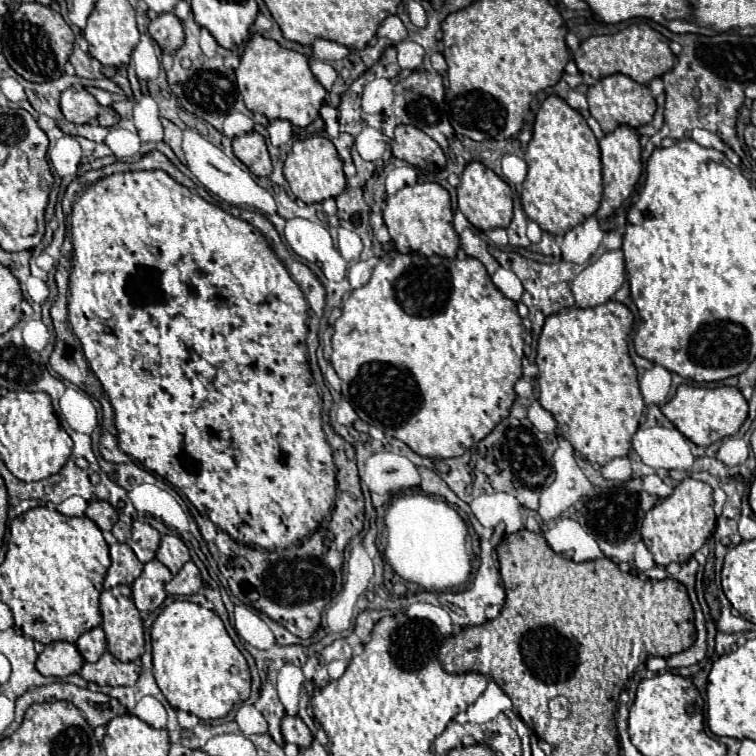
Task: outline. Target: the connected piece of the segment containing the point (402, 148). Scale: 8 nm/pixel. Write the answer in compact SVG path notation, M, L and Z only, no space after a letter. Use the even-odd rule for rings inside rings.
M397 125L395 137L391 141L391 151L397 159L407 161L423 171L439 171L445 167L447 159L437 141L425 135L415 125Z

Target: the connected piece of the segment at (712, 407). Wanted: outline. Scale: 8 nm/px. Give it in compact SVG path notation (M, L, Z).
M679 385L673 399L669 399L661 407L663 415L695 445L707 447L723 437L731 437L739 431L743 421L747 419L747 401L735 387L693 387Z

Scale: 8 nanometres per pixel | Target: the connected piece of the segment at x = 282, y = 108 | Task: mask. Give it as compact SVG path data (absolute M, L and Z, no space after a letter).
M259 33L251 35L251 39L247 41L235 75L239 93L243 95L247 109L253 113L263 113L269 121L287 119L297 127L307 127L319 117L319 107L327 97L327 91L311 73L305 55L285 49L277 41L267 39Z

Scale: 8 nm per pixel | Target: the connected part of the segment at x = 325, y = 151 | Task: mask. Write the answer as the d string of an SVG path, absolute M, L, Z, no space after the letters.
M313 135L307 139L297 139L291 147L291 153L285 159L283 175L293 191L293 195L305 203L321 203L325 199L337 197L345 189L345 173L343 173L343 161L337 155L335 145L321 135Z

